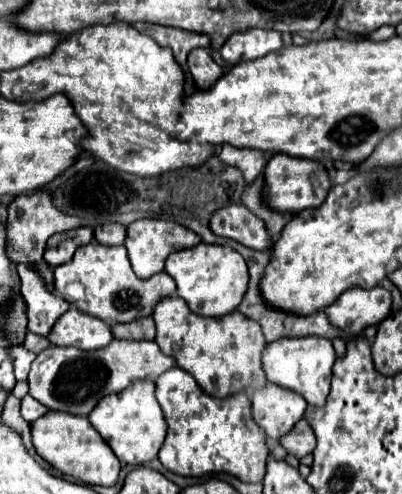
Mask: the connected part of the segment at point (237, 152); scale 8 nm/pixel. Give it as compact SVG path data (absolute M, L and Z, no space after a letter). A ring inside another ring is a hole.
M228 143L220 147L219 158L222 162L238 168L243 173L246 186L252 185L252 181L263 172L265 167L262 151L248 148L238 149Z

